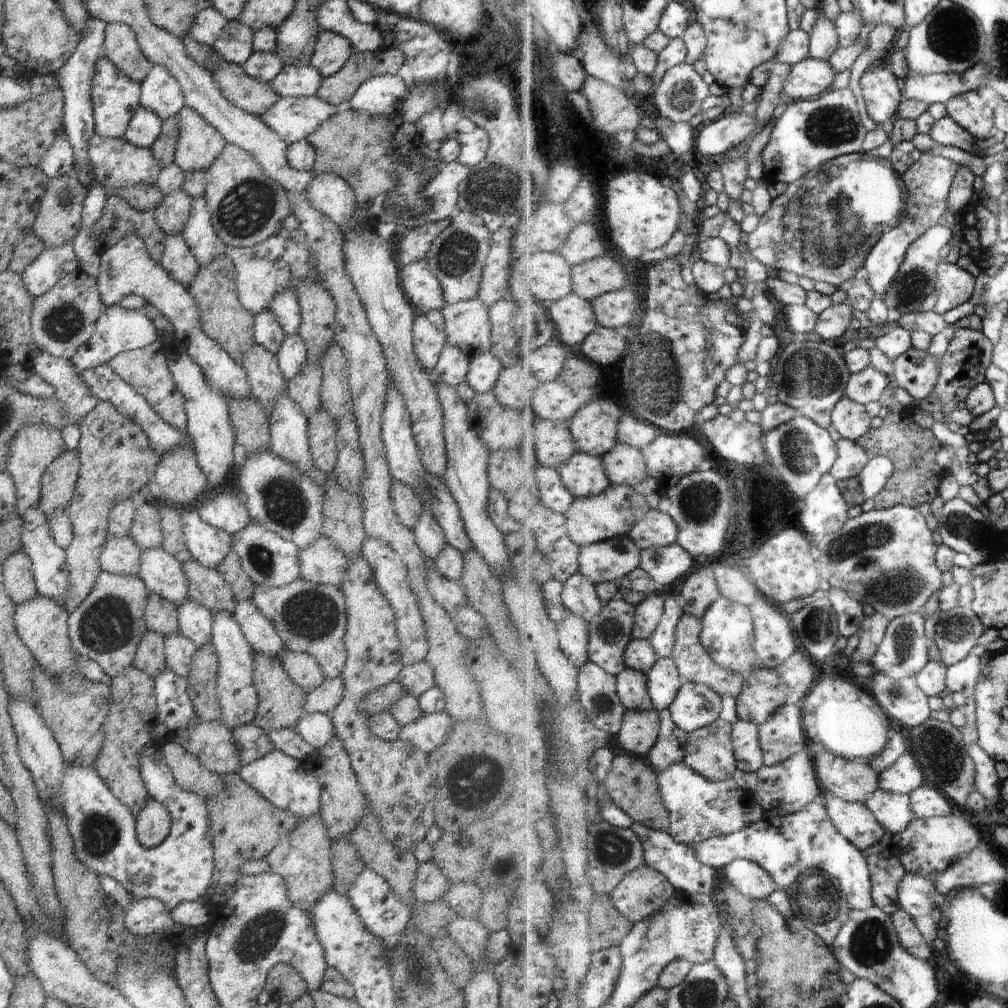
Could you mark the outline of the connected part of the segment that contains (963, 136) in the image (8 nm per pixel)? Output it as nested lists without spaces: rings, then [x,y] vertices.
[[[947,116],[939,120],[931,135],[940,145],[953,145],[963,149],[968,154],[977,154],[976,144],[982,144],[980,140],[965,130],[954,118]]]

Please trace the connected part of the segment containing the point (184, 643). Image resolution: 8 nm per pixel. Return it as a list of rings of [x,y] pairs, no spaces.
[[[171,633],[163,638],[165,664],[178,677],[186,679],[197,647],[181,633]]]

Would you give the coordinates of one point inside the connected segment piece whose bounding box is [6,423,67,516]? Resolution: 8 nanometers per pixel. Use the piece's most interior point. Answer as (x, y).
(34, 447)

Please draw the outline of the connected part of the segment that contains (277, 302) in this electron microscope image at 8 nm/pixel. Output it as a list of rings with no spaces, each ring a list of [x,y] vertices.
[[[285,287],[278,292],[271,299],[268,309],[274,314],[276,322],[282,328],[285,336],[299,333],[301,309],[292,289]]]

